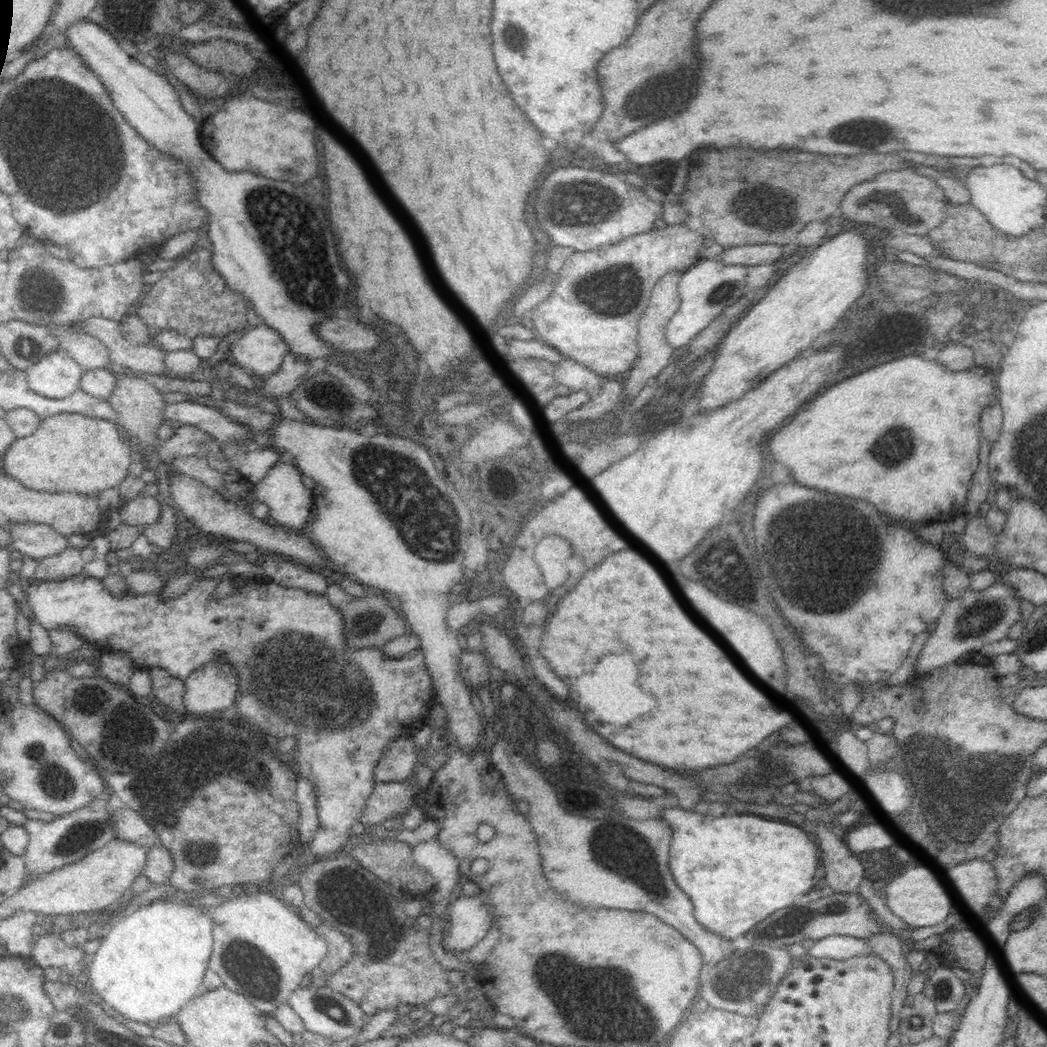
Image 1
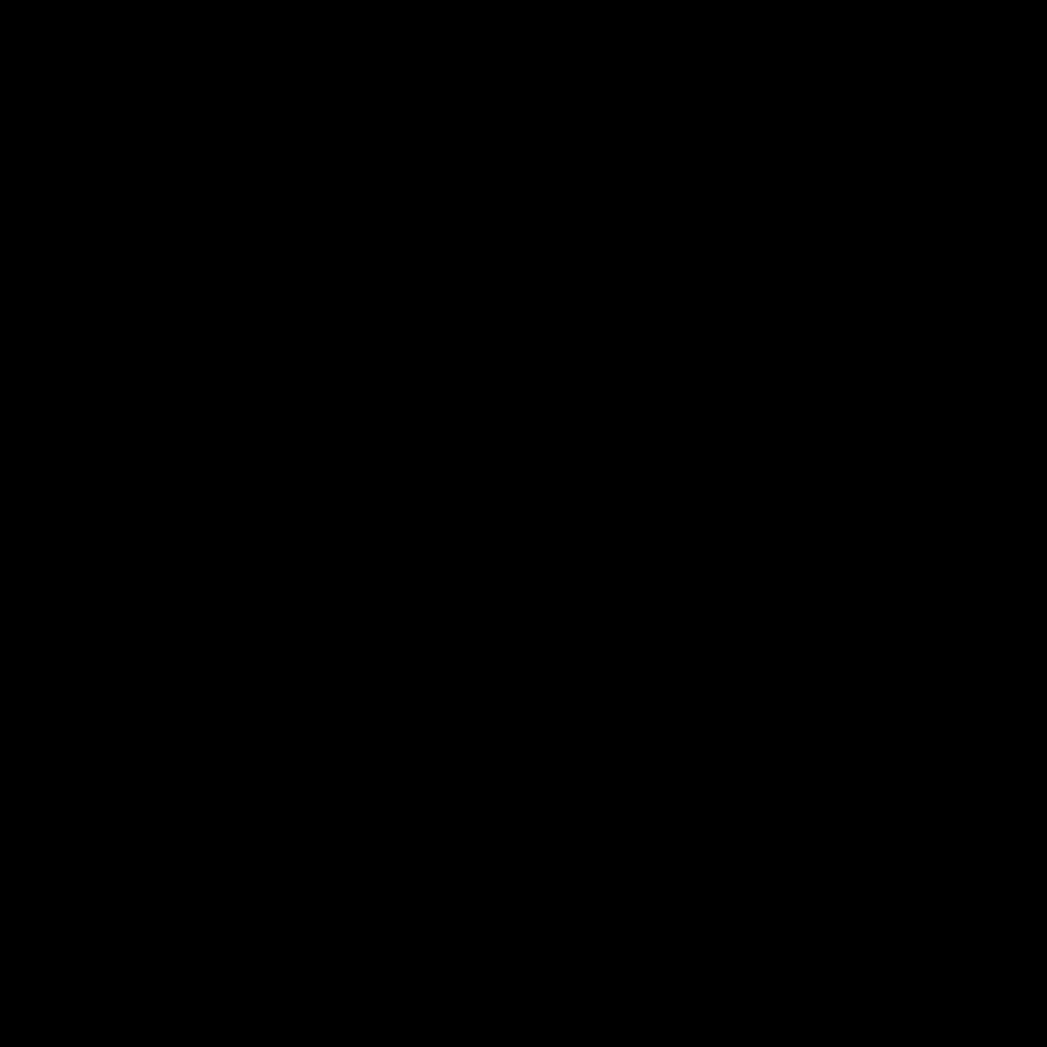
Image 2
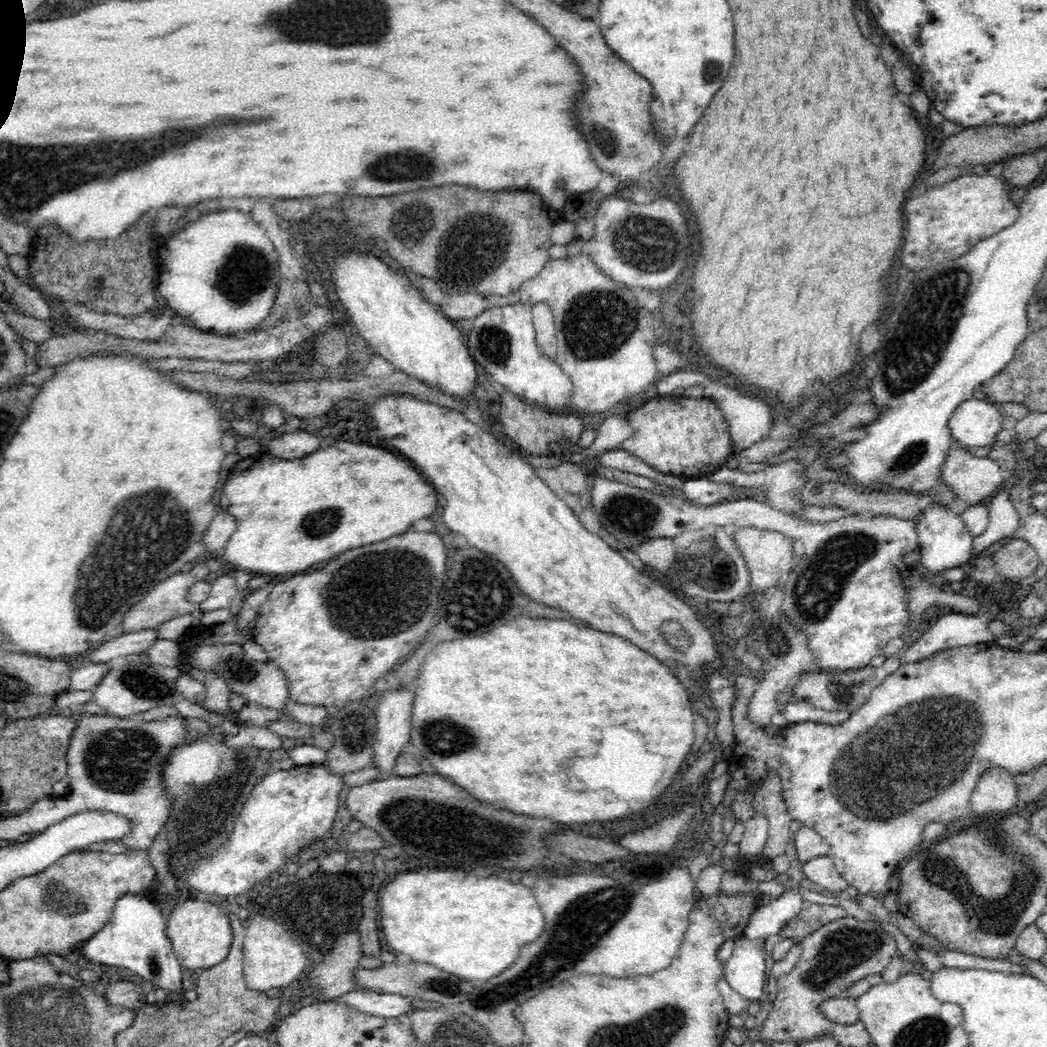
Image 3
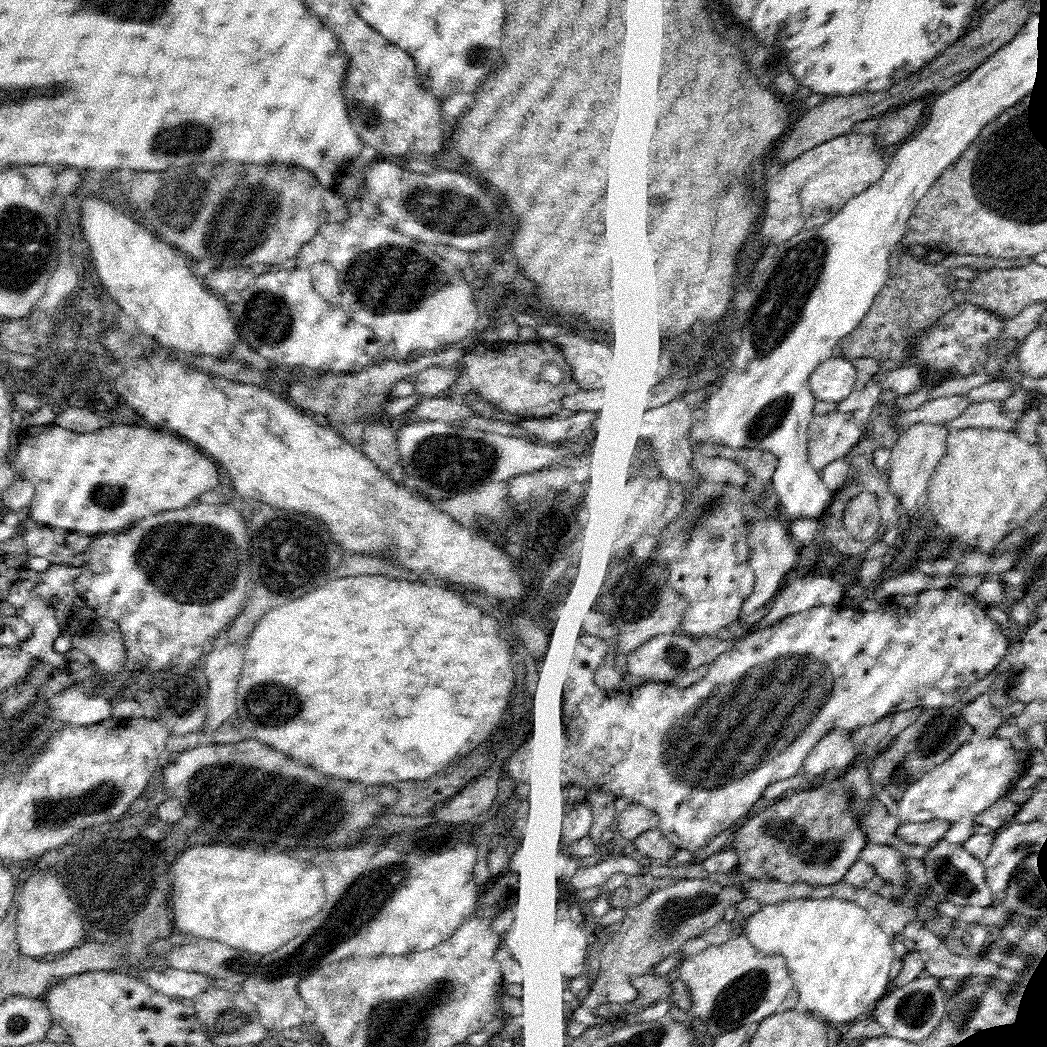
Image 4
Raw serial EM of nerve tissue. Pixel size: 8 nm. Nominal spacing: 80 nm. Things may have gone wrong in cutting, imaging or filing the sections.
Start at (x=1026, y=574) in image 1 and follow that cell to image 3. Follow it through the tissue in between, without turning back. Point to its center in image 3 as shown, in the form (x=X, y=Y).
(x=124, y=644)

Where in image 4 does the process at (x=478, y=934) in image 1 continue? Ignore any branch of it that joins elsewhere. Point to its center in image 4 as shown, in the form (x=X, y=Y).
(x=564, y=945)

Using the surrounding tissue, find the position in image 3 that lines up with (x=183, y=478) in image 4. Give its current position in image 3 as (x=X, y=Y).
(x=396, y=503)

